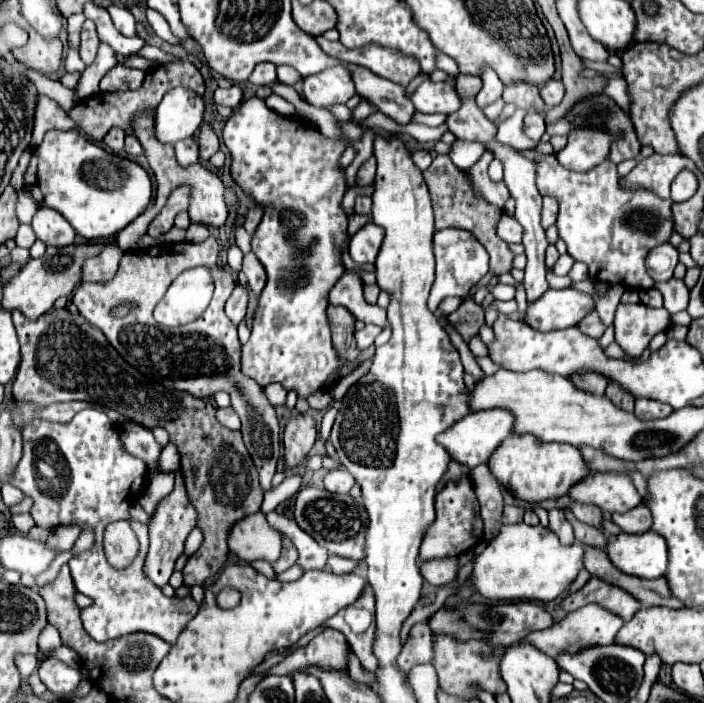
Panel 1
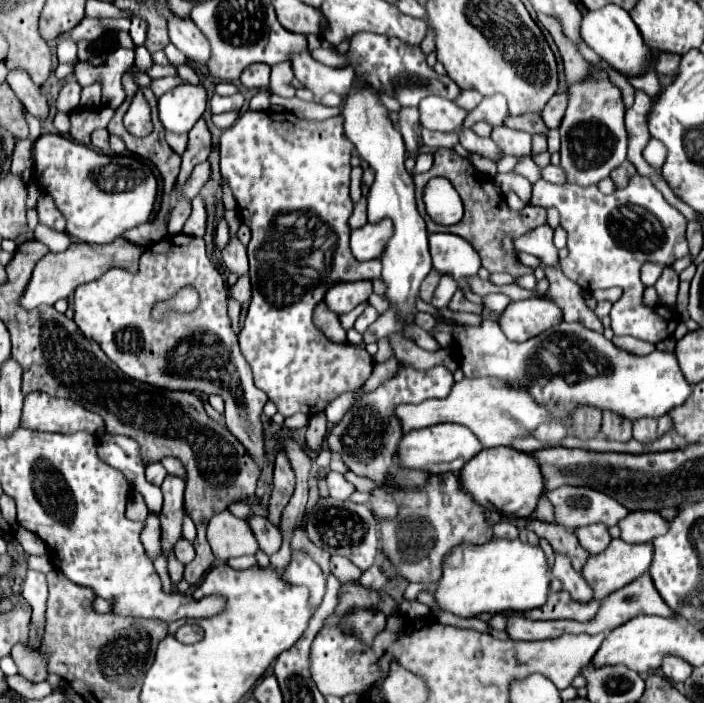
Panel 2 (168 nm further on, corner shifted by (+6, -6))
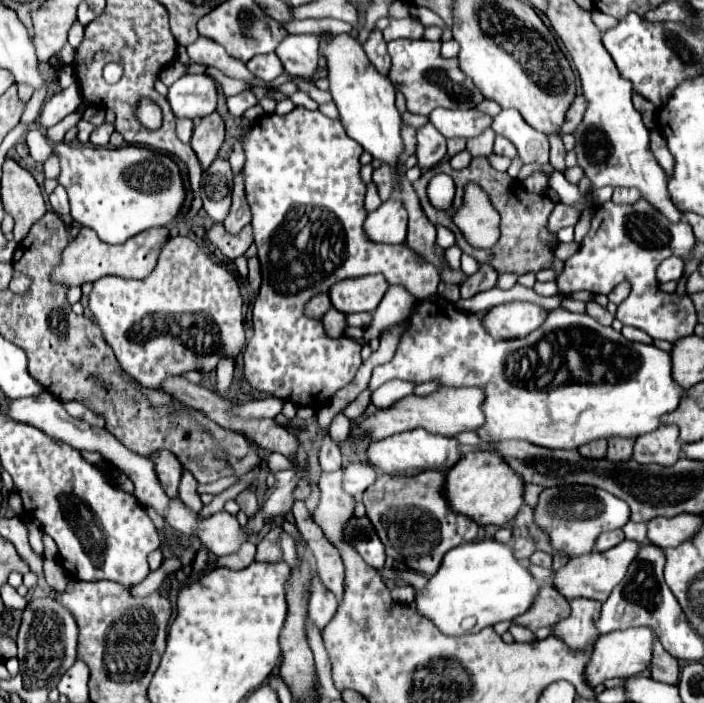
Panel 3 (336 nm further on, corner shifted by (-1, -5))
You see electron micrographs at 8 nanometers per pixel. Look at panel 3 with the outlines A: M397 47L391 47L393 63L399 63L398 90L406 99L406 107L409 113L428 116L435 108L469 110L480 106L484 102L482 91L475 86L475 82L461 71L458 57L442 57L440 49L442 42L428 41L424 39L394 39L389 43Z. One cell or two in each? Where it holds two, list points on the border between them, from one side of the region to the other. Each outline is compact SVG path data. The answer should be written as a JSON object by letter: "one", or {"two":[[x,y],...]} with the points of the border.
{"A":"one"}

